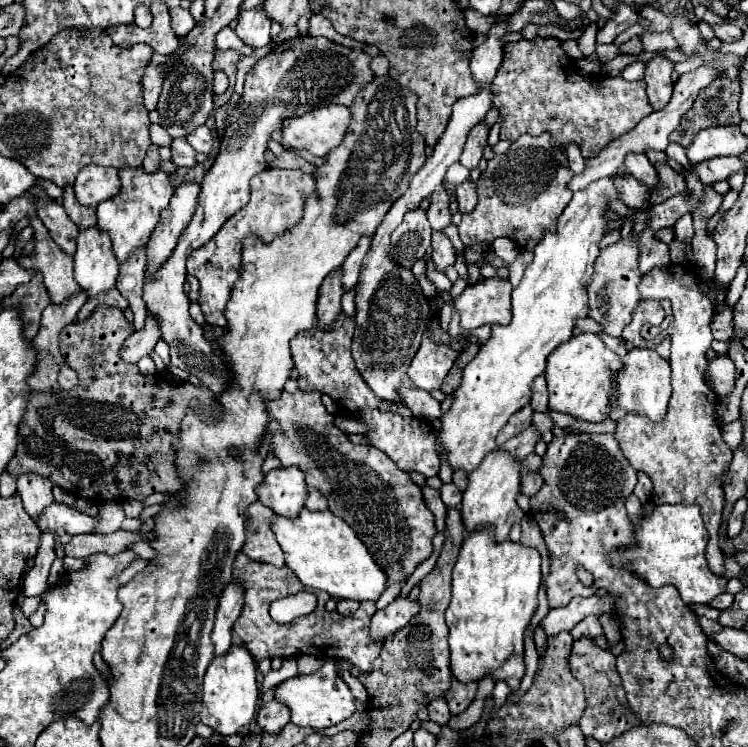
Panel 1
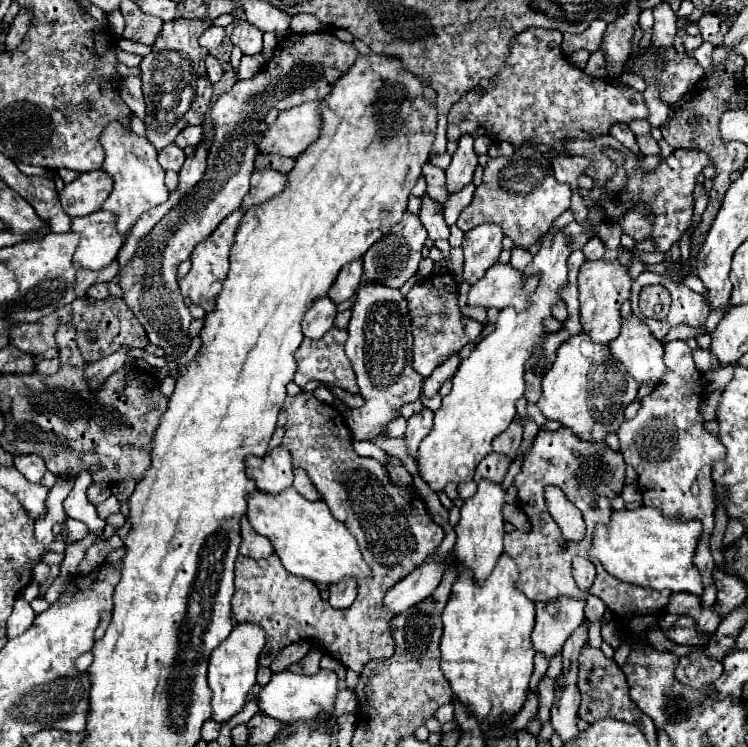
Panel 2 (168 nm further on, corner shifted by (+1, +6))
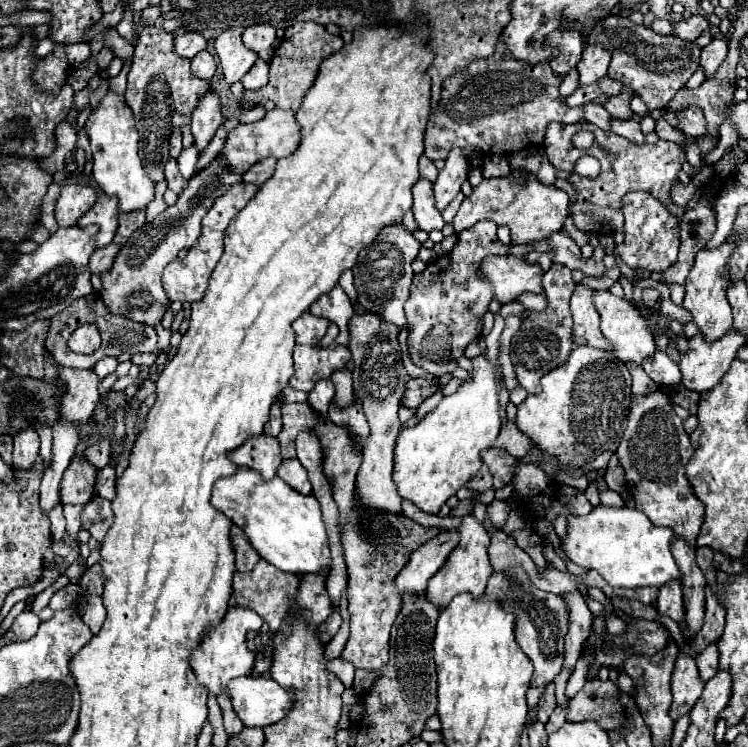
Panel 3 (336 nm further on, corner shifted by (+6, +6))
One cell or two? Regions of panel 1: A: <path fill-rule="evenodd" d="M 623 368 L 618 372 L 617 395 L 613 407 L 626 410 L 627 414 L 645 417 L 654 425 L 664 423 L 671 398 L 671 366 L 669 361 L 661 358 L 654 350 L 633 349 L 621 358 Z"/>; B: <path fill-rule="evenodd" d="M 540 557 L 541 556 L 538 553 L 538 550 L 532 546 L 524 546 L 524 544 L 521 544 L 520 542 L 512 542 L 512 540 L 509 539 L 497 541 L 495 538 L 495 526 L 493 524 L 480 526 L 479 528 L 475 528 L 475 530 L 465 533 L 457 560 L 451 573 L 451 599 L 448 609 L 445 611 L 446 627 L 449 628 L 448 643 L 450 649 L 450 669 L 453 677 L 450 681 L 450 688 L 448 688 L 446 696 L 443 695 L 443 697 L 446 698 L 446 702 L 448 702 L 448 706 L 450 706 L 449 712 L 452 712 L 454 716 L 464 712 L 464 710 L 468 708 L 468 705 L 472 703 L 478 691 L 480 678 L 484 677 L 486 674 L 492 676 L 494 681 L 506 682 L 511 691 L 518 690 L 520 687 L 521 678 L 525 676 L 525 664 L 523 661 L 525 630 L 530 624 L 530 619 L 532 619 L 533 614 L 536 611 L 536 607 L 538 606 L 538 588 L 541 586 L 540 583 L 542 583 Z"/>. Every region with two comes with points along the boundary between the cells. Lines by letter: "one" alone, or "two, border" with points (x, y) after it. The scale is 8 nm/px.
A: one
B: two, border (453, 677), (461, 681), (478, 681)

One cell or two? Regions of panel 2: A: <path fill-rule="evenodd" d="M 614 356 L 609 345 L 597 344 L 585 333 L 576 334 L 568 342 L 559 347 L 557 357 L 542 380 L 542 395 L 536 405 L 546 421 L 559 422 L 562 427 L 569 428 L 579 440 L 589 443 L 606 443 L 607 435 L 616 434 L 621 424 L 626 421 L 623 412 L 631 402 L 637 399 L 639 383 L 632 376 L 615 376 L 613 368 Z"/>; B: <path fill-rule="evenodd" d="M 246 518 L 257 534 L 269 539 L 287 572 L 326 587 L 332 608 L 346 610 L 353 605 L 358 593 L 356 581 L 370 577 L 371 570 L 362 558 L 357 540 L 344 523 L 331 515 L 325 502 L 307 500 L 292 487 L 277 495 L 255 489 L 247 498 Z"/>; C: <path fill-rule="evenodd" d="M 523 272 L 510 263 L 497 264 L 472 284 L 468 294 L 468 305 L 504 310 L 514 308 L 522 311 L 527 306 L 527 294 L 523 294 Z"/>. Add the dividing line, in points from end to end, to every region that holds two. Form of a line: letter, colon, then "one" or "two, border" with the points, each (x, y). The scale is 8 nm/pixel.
A: one
B: two, border (356, 580), (346, 576), (334, 584), (325, 586)
C: one

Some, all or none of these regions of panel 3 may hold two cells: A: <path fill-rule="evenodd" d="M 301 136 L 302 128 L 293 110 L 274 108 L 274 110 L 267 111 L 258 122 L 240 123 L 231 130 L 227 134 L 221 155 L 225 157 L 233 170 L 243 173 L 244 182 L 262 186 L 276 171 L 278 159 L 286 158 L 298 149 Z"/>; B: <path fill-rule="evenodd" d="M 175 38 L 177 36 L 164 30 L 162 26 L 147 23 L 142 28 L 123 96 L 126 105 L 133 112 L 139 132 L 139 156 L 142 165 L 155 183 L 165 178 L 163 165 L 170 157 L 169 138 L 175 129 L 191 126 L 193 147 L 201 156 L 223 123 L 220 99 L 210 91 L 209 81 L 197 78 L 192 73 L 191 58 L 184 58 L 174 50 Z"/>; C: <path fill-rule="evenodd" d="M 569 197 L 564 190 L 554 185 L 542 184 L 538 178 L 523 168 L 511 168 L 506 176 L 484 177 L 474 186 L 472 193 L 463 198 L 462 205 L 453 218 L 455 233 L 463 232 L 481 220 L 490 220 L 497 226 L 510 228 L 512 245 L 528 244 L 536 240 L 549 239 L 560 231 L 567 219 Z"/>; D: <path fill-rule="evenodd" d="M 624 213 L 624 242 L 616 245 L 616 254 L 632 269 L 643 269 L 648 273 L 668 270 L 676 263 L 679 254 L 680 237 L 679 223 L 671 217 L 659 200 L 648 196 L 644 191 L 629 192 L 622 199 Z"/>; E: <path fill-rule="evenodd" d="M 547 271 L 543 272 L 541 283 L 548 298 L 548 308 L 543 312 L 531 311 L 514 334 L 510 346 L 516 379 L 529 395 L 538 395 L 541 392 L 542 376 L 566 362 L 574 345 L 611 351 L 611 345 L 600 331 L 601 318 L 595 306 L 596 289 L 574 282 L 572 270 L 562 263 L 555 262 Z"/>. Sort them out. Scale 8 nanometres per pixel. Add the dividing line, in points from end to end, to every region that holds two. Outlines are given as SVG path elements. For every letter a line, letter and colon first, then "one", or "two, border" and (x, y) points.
A: two, border (277, 159), (272, 156), (263, 157), (243, 173)
B: two, border (209, 91), (197, 103), (191, 114), (190, 124)
C: one
D: one
E: two, border (577, 284), (569, 299), (572, 320), (571, 336), (575, 344)

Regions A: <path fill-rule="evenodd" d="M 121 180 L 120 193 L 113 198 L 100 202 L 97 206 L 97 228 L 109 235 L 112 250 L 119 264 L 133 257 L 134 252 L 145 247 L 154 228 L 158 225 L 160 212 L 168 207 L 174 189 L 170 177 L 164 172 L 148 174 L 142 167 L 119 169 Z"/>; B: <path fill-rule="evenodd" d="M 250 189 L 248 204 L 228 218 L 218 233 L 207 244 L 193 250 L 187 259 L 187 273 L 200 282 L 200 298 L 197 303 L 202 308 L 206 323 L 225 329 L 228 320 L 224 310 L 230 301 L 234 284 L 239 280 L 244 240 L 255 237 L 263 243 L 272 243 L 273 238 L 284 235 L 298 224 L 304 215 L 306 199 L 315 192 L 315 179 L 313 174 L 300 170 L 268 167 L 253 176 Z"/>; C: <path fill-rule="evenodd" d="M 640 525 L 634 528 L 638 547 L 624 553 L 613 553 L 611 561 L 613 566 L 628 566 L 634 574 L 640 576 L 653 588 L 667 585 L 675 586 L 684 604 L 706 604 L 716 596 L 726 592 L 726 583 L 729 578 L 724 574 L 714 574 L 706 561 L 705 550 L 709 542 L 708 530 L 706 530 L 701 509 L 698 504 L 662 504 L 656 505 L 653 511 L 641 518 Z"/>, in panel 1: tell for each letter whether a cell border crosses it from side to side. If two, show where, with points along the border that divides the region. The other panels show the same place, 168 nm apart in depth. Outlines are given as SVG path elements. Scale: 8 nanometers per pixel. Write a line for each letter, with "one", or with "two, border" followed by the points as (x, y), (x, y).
A: one
B: one
C: one

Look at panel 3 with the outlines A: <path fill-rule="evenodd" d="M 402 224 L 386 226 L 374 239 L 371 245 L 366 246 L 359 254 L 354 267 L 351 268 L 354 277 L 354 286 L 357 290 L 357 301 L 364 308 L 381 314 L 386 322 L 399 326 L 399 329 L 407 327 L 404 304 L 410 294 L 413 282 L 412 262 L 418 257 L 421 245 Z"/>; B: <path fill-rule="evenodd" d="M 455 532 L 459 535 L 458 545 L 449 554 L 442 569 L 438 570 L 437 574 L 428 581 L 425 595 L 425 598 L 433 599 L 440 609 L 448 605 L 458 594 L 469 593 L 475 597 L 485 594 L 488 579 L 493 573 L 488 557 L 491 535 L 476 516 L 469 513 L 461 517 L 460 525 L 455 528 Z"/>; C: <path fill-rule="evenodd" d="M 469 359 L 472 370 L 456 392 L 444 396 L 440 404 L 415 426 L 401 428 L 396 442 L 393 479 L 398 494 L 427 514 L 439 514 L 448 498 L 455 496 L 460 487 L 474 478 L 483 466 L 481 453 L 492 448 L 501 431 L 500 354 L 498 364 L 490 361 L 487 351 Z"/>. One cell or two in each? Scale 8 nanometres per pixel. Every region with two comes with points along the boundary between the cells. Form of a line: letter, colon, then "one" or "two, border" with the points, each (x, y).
A: one
B: one
C: one

